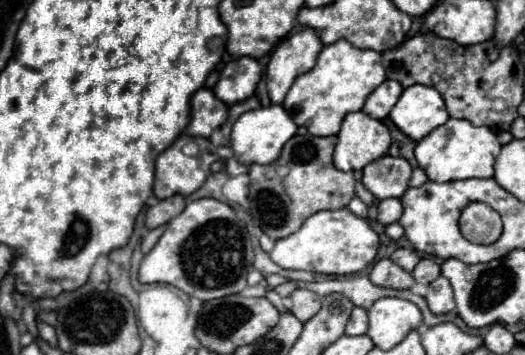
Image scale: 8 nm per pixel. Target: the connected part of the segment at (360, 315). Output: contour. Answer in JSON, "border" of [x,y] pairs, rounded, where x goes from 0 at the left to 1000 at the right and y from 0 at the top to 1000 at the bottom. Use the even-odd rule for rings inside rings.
{"border":[[[674,865],[670,893],[667,893],[663,915],[659,915],[659,938],[663,944],[693,944],[697,927],[701,927],[701,882],[697,882],[697,870]]]}

